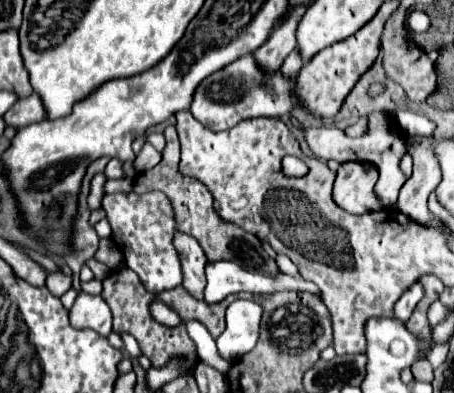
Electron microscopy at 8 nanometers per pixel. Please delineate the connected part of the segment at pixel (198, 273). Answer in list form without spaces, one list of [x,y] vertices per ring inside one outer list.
[[[178,234],[174,240],[176,248],[182,252],[182,272],[184,272],[184,290],[190,292],[196,300],[202,300],[204,296],[204,286],[206,286],[206,276],[204,276],[204,266],[206,266],[206,256],[202,248],[196,244],[194,238],[188,234]]]

